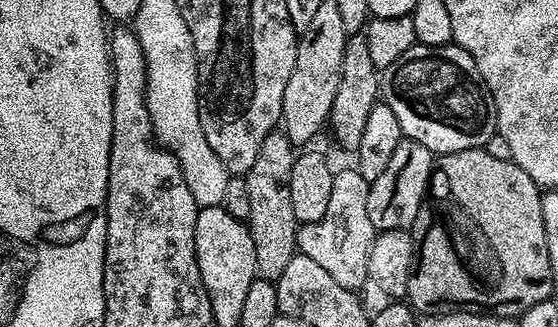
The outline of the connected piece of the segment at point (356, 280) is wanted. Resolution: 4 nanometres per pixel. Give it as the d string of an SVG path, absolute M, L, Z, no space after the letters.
M358 169L339 170L333 180L333 196L329 196L329 208L325 208L325 216L316 222L305 222L298 227L299 241L297 243L298 253L309 256L341 284L341 288L362 291L362 286L368 285L367 269L369 268L369 248L373 248L373 240L376 230L373 228L373 220L369 220L369 184L359 175Z

